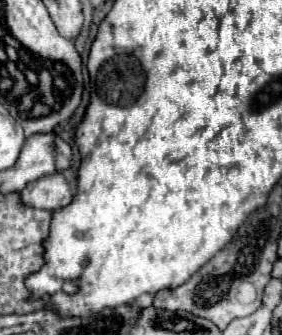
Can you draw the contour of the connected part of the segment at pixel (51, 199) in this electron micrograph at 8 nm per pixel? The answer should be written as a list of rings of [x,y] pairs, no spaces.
[[[61,173],[45,175],[21,191],[21,203],[39,209],[61,209],[73,201],[73,191]]]

